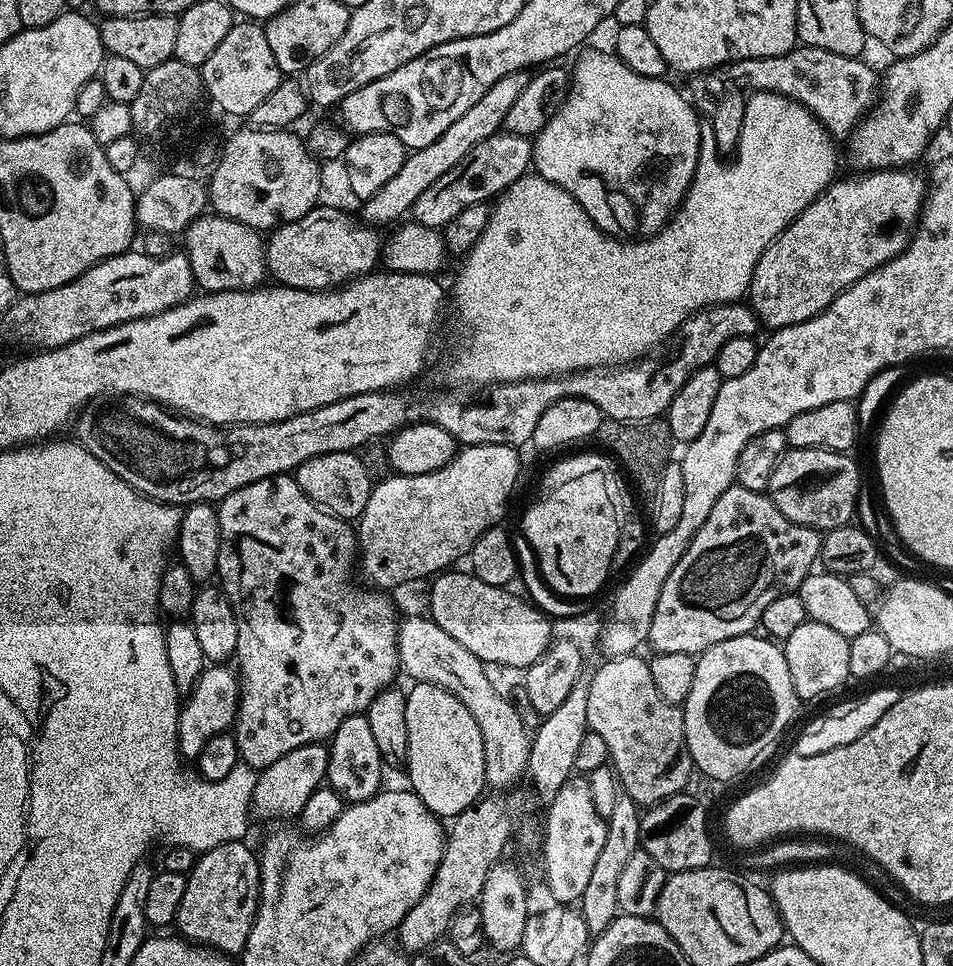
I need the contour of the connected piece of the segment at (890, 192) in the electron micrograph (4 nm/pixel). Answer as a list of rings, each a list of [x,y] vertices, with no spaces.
[[[884,168],[880,172],[852,174],[849,180],[833,179],[828,189],[814,198],[814,202],[810,202],[810,206],[806,206],[806,210],[802,210],[802,214],[798,214],[798,218],[794,218],[794,222],[790,222],[790,226],[786,226],[770,246],[766,246],[762,258],[758,258],[754,266],[746,297],[765,329],[794,326],[814,318],[826,310],[826,306],[830,306],[830,302],[834,302],[844,289],[904,252],[916,231],[926,195],[925,177],[923,180],[912,171],[916,170]]]

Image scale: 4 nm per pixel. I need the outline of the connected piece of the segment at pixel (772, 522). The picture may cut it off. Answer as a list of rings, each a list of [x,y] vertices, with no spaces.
[[[739,486],[728,488],[726,494],[714,502],[710,518],[702,522],[702,530],[694,534],[686,554],[678,558],[678,566],[670,570],[670,578],[666,578],[662,594],[658,594],[658,606],[647,639],[647,643],[652,644],[651,651],[696,656],[718,642],[749,635],[759,625],[762,610],[766,610],[774,598],[796,592],[809,572],[817,567],[821,539],[817,529],[790,522],[765,493]]]

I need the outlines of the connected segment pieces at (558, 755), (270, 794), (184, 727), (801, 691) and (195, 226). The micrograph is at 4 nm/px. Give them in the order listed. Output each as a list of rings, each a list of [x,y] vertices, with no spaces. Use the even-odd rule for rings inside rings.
[[[580,675],[574,682],[558,710],[554,714],[543,717],[539,721],[540,729],[535,729],[532,736],[532,745],[528,755],[527,779],[532,779],[532,784],[536,787],[536,800],[540,806],[547,806],[554,802],[554,794],[562,790],[562,786],[567,780],[571,780],[574,775],[574,757],[578,746],[582,742],[582,734],[588,732],[588,723],[586,722],[586,694],[588,693],[589,677]]]
[[[321,742],[319,744],[307,744],[306,746],[298,746],[298,750],[290,750],[290,754],[282,754],[282,758],[278,758],[278,762],[274,762],[270,766],[266,766],[257,775],[256,785],[251,803],[251,815],[256,816],[260,820],[280,820],[276,822],[286,822],[290,816],[292,818],[299,817],[302,806],[306,806],[310,794],[314,794],[314,790],[321,787],[325,783],[328,774],[328,744]]]
[[[208,666],[204,673],[194,682],[194,686],[187,689],[182,703],[179,705],[180,717],[178,718],[178,746],[180,755],[185,761],[192,762],[198,754],[202,754],[202,746],[214,738],[214,734],[229,731],[236,722],[236,707],[240,701],[240,682],[237,673],[228,666]]]
[[[804,620],[790,638],[782,642],[786,666],[790,666],[790,682],[794,682],[794,690],[801,701],[812,700],[815,696],[824,696],[827,692],[832,692],[835,688],[840,688],[844,684],[844,679],[849,679],[849,640],[838,630],[831,626],[822,626],[822,622]]]
[[[205,214],[184,229],[182,239],[193,281],[199,287],[201,284],[205,293],[236,292],[240,288],[259,288],[265,283],[268,276],[268,263],[264,257],[266,240],[257,229],[225,216]]]

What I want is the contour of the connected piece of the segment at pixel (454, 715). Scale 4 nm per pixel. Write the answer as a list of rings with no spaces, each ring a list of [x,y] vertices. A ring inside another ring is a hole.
[[[413,683],[411,687],[406,692],[406,773],[412,783],[409,785],[435,816],[451,818],[475,804],[485,791],[482,730],[478,730],[470,710],[454,694],[433,684]]]

